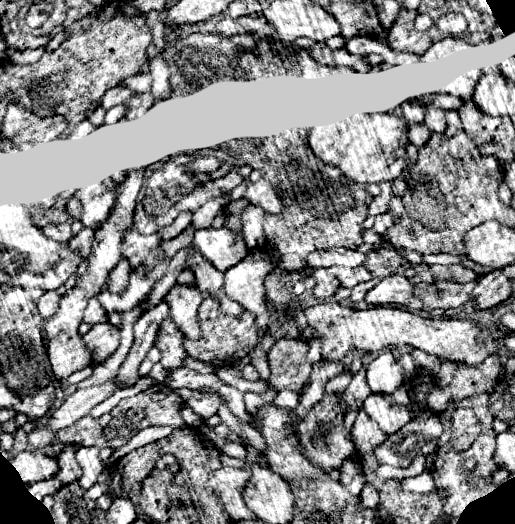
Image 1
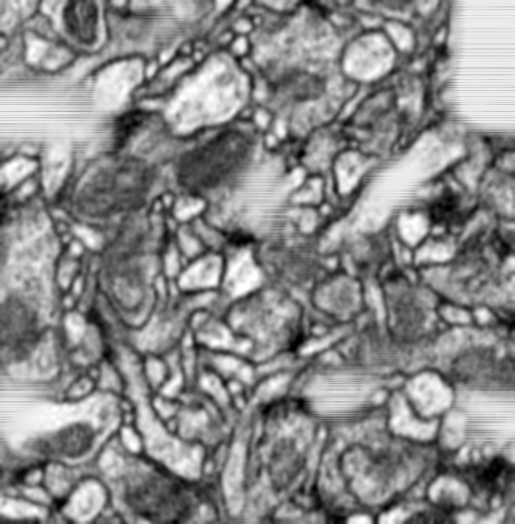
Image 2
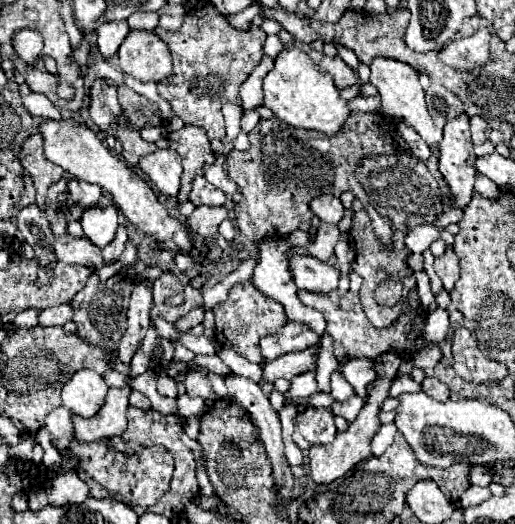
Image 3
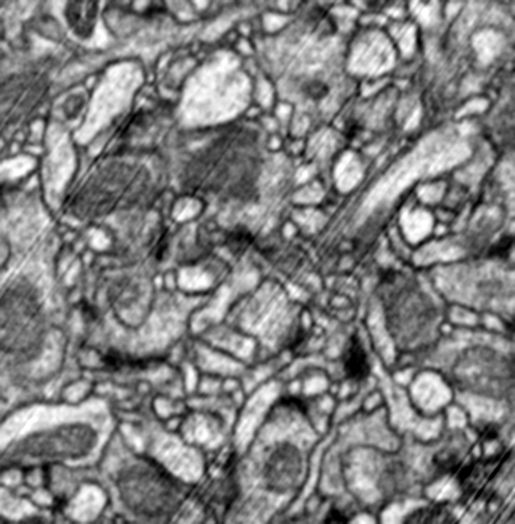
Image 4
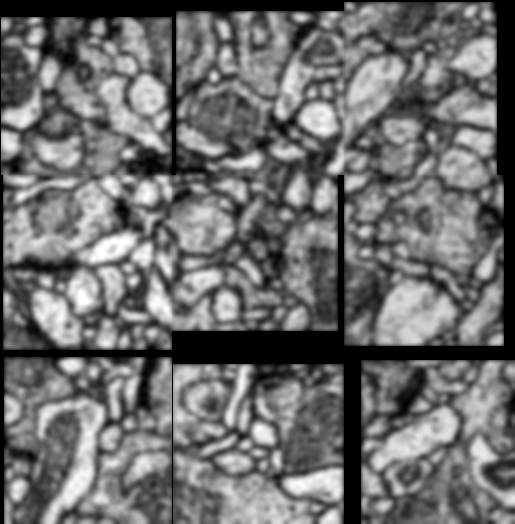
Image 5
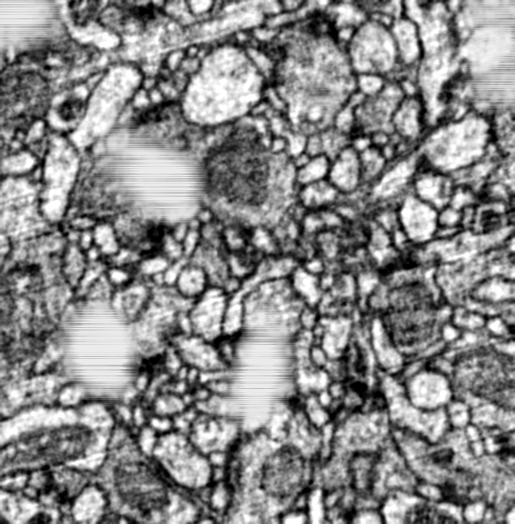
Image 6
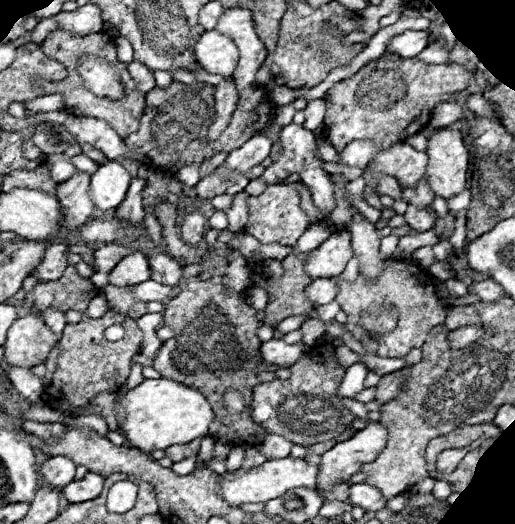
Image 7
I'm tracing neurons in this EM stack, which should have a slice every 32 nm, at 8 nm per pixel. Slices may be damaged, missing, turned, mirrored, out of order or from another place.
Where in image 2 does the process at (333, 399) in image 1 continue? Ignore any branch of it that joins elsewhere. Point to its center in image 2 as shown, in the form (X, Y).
(412, 310)

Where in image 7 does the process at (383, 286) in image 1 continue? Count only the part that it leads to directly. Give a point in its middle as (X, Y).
(132, 269)

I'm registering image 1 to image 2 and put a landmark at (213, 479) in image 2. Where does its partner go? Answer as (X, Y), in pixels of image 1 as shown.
(69, 389)

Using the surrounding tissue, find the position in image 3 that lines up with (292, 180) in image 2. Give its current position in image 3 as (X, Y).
(222, 180)

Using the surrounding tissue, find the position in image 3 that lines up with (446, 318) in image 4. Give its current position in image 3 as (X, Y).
(68, 318)

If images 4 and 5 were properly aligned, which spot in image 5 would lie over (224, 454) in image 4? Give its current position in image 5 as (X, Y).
(65, 274)

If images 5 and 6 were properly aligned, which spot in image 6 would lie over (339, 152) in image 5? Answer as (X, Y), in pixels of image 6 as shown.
(386, 197)

